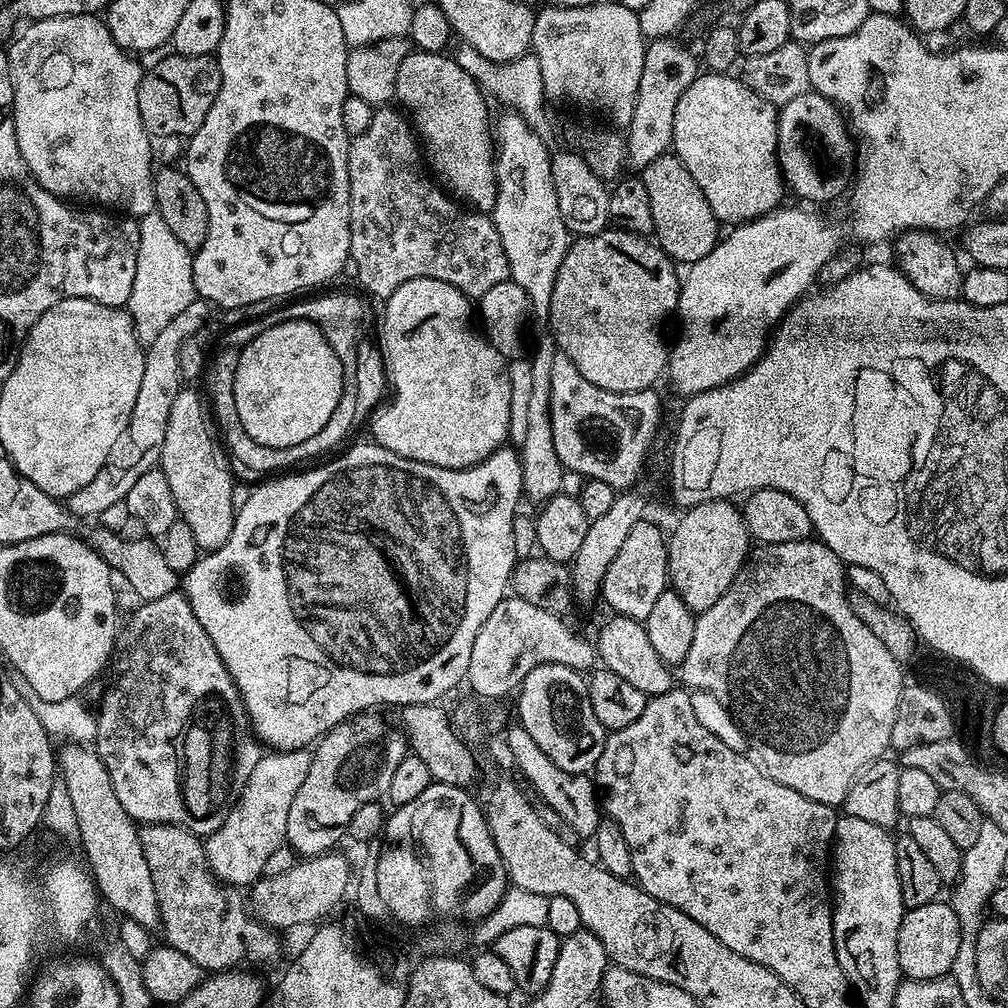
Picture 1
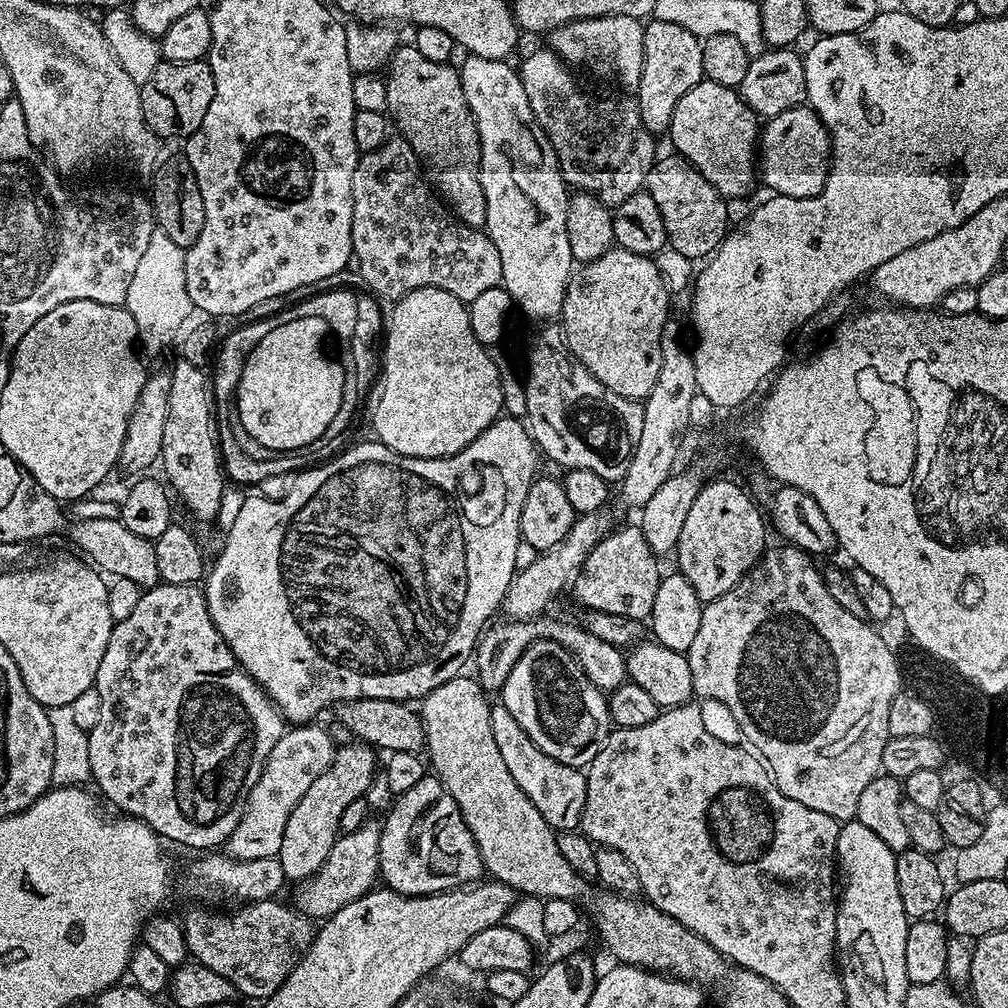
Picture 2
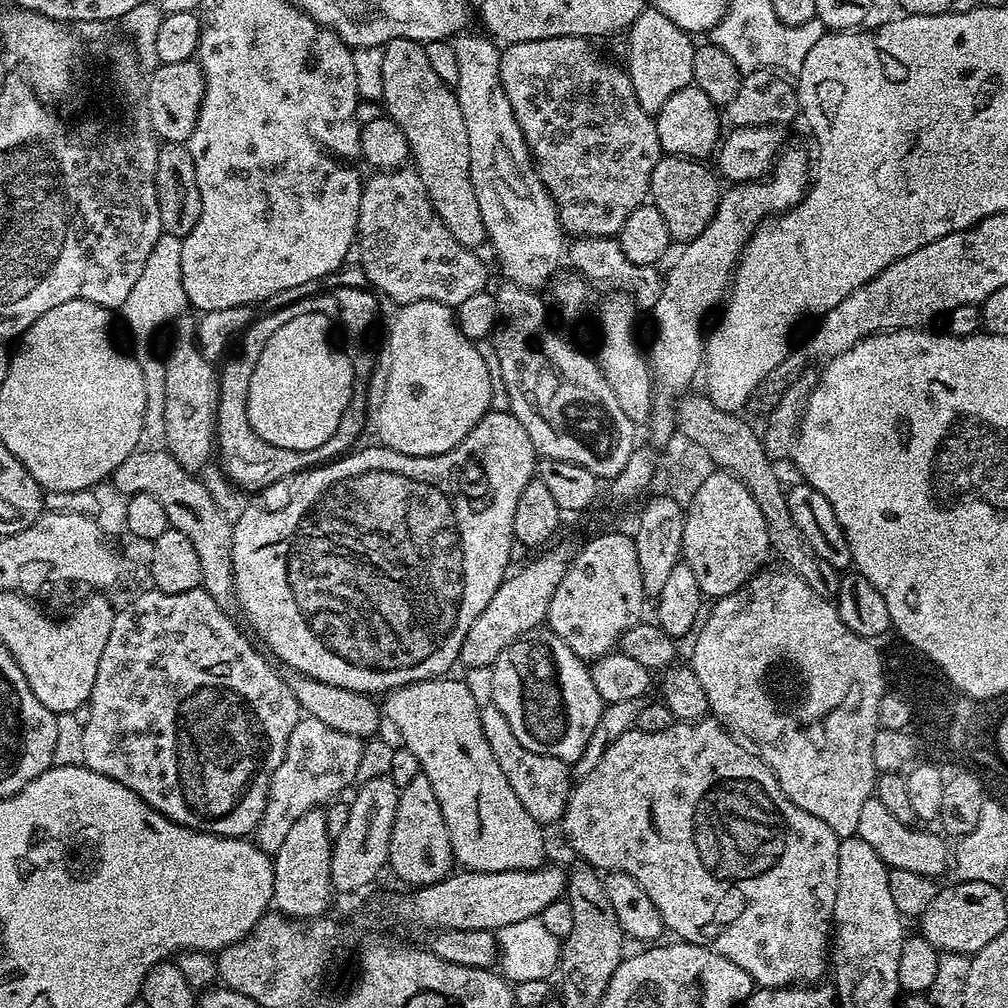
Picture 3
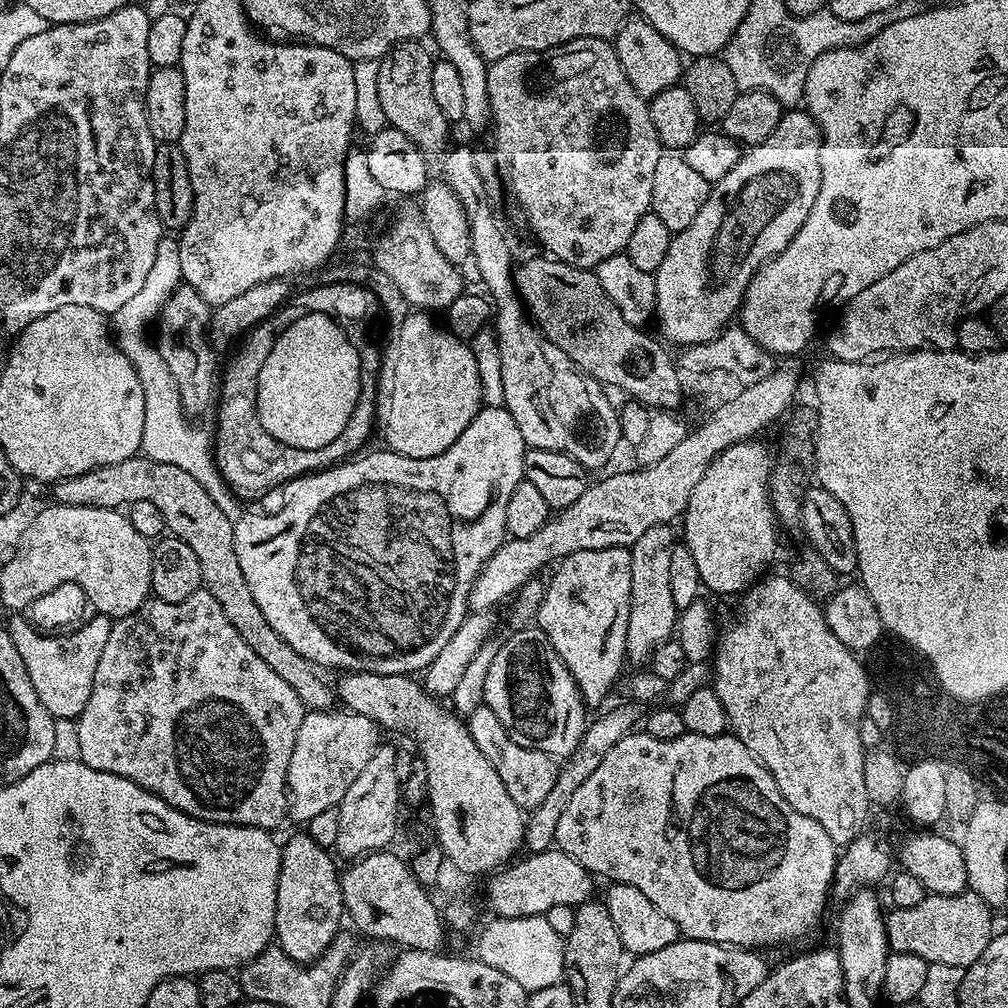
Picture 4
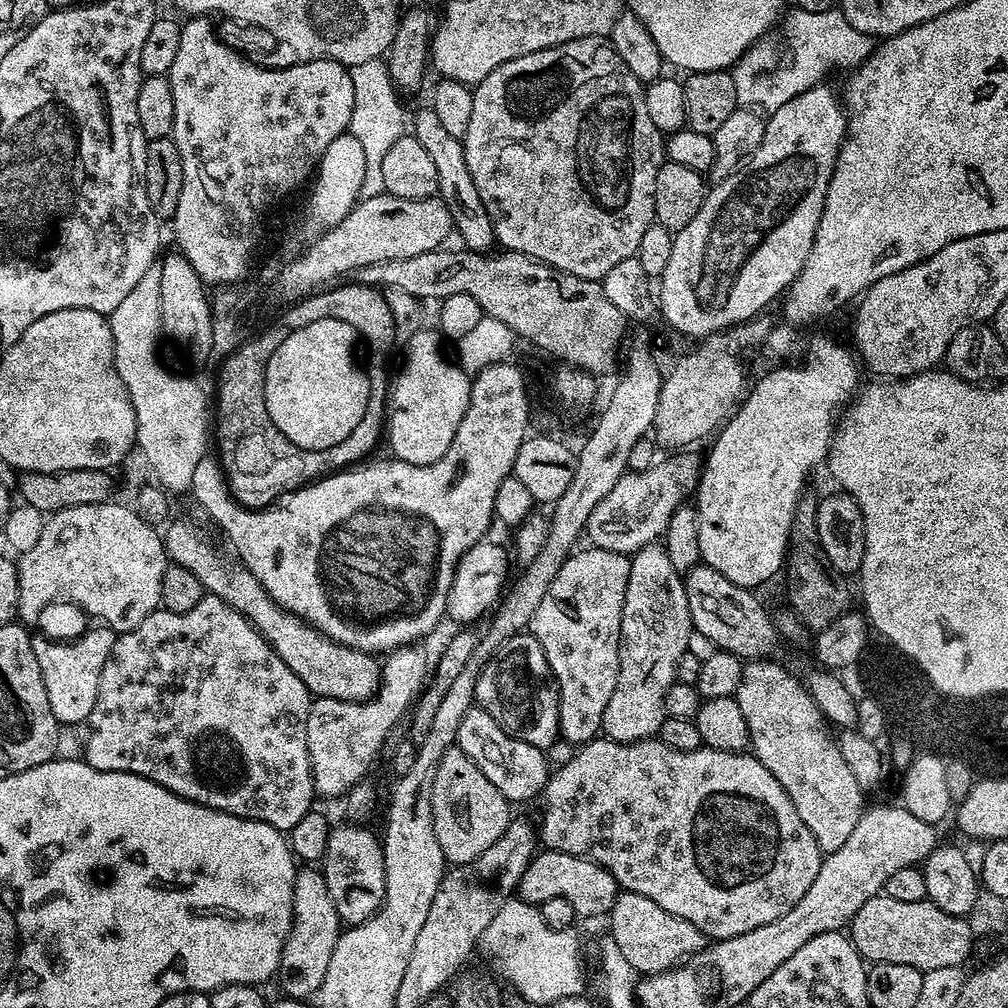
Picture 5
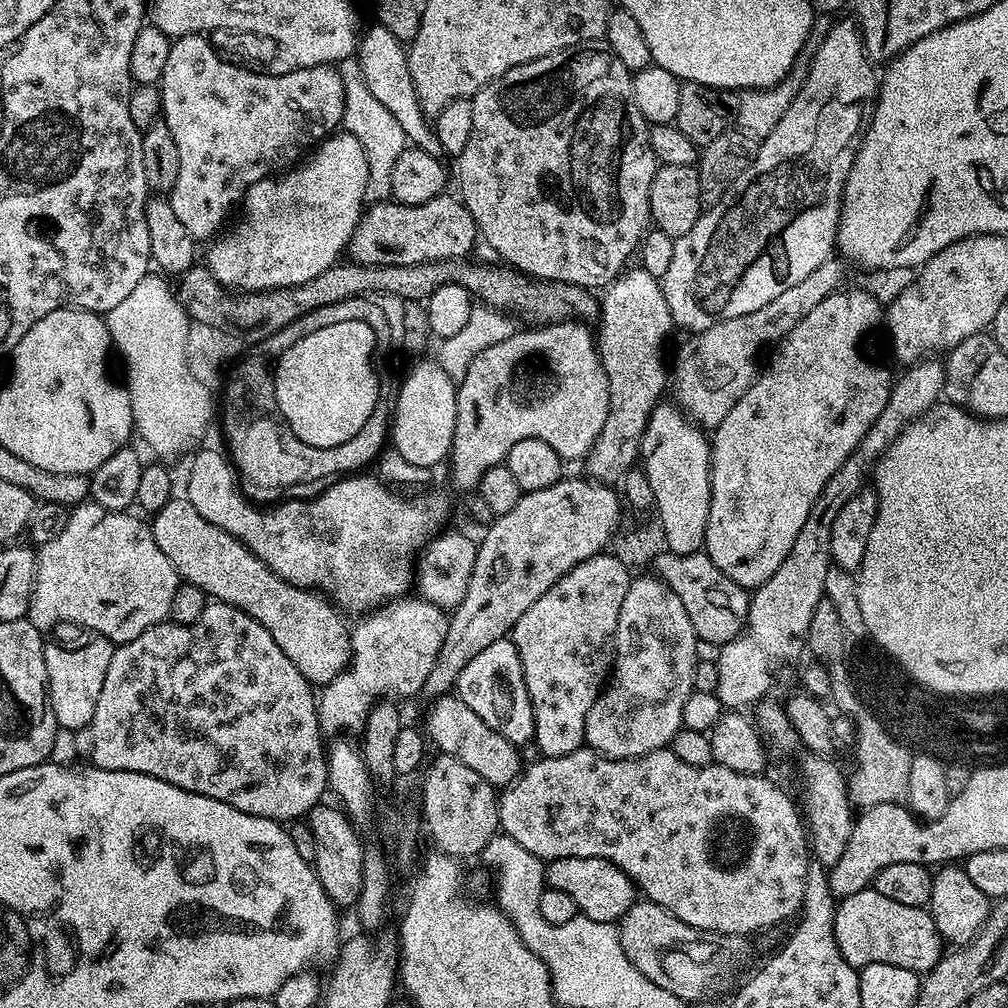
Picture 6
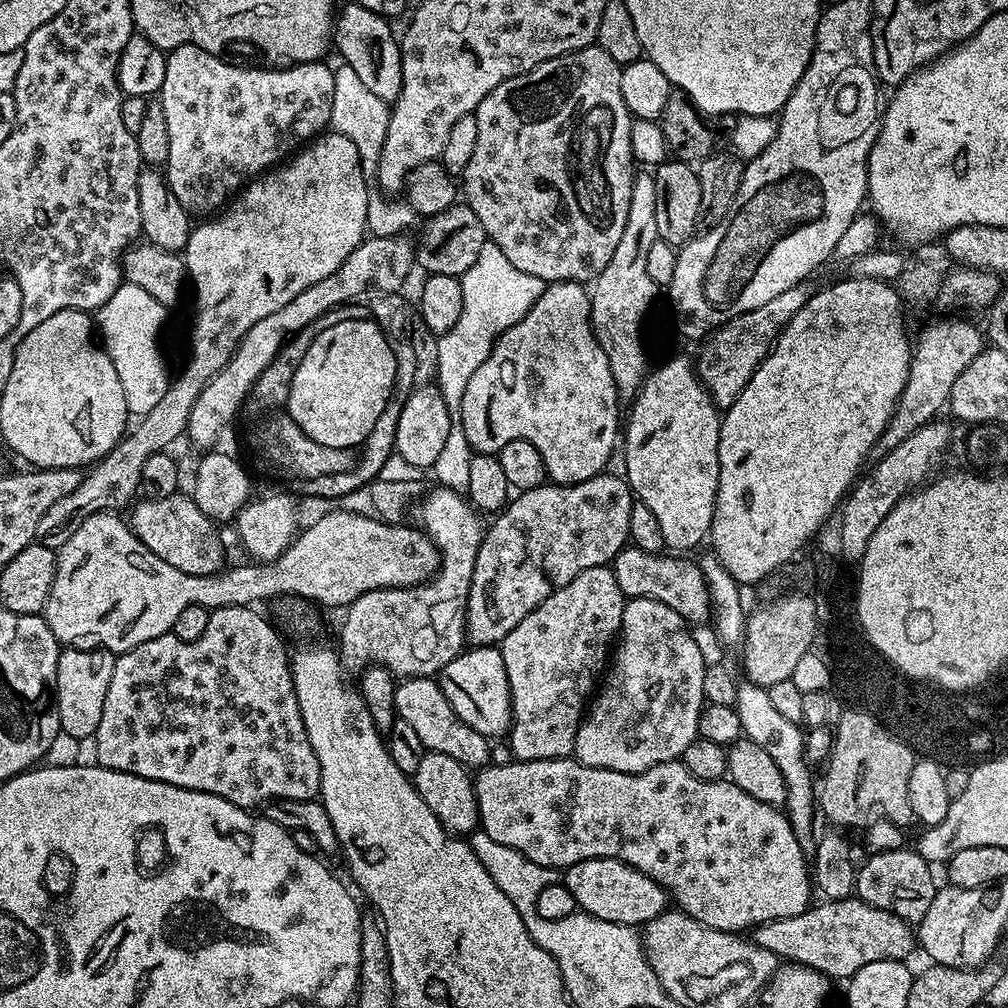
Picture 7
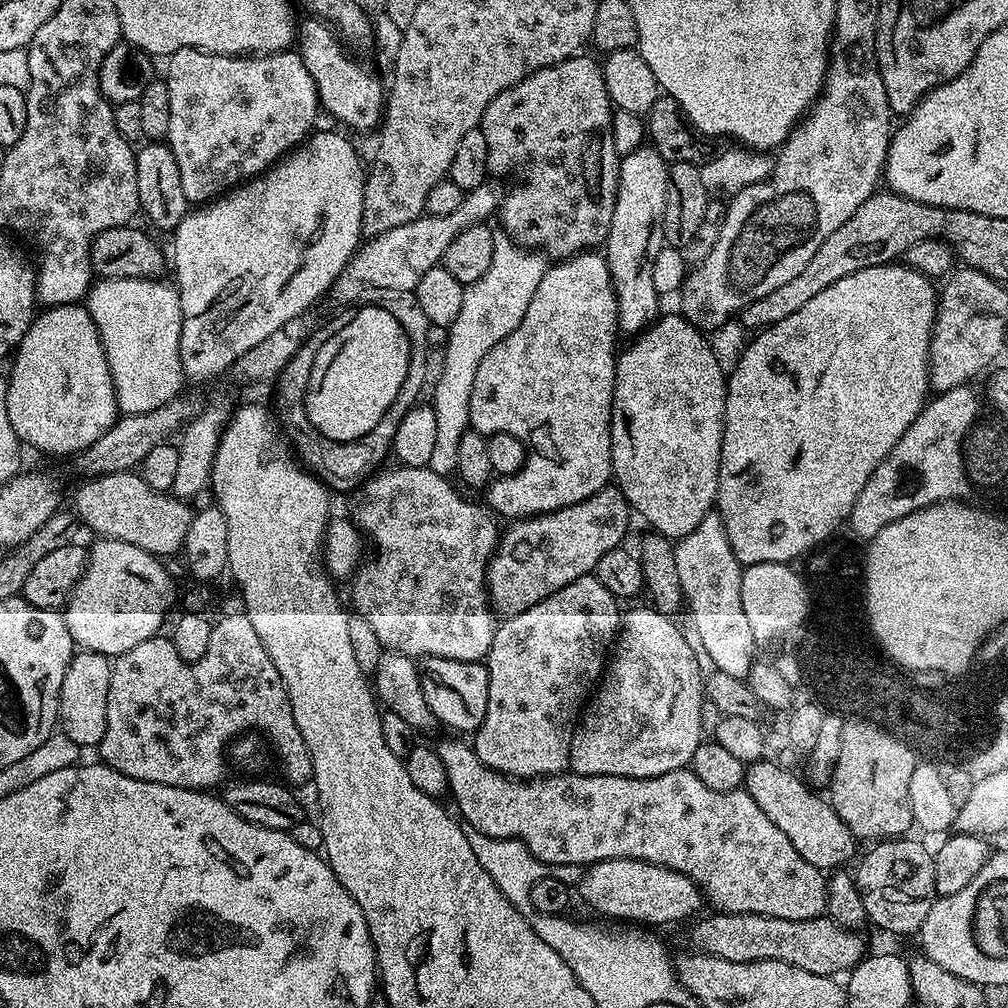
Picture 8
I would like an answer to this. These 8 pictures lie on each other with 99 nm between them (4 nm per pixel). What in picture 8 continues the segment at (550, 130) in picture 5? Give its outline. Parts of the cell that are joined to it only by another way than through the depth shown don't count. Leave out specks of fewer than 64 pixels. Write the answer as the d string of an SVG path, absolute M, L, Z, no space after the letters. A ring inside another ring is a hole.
M574 55L569 60L523 76L514 86L494 97L480 119L479 128L486 138L489 173L496 177L515 168L524 171L524 181L500 201L498 217L504 223L501 224L502 230L516 244L539 250L548 258L567 258L599 249L607 241L610 218L614 218L622 159L612 137L614 109L610 94L606 92L601 61L584 55Z

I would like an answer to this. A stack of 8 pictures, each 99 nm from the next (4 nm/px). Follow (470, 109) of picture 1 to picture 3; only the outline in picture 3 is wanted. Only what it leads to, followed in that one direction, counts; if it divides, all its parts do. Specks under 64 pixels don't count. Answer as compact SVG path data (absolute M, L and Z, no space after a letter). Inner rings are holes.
M398 38L383 45L382 54L382 108L388 117L406 134L408 155L416 173L422 178L430 202L442 218L446 230L467 248L476 250L488 238L486 222L482 222L482 210L478 210L478 197L470 182L470 138L466 134L466 118L462 118L462 106L458 106L455 91L434 74L430 62L426 62L423 47L417 41Z

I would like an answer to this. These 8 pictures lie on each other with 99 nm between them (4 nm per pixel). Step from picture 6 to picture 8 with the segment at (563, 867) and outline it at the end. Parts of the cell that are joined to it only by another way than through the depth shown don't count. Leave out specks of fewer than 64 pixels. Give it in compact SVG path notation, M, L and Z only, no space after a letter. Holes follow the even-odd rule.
M600 860L587 865L580 877L578 896L594 911L612 920L633 920L636 926L676 924L687 916L695 917L702 905L700 887L686 878L686 874L678 874L645 860Z

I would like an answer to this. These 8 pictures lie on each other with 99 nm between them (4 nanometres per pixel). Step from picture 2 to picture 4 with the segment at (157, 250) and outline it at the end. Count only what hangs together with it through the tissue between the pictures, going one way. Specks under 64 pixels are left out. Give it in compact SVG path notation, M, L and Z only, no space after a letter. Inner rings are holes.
M165 234L161 236L160 241L158 242L158 251L154 253L154 263L150 266L148 275L144 281L142 281L142 287L128 299L123 306L118 306L118 310L114 313L111 313L110 316L110 328L114 333L114 343L117 348L122 350L122 354L126 354L126 358L130 358L130 362L134 366L134 370L138 374L138 382L142 382L142 394L144 395L144 401L146 402L146 418L144 419L144 443L142 448L156 448L156 456L180 456L180 468L184 464L196 464L196 472L200 472L202 466L214 466L215 464L202 464L204 462L204 434L202 434L201 429L196 428L184 428L184 423L189 423L190 418L182 410L182 398L178 394L178 386L174 386L174 378L170 374L170 369L167 368L166 362L162 362L160 357L160 352L156 349L155 343L150 339L150 332L148 336L148 327L153 327L154 321L159 317L162 306L166 302L166 298L173 293L173 290L180 285L182 282L182 277L180 271L182 270L182 254L180 253L180 242L175 235Z

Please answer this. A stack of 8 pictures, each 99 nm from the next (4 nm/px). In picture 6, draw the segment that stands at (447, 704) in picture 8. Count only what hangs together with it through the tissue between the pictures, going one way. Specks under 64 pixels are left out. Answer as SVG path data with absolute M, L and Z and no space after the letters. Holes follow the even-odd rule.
M510 638L492 642L480 654L463 667L454 687L455 695L460 697L490 730L502 734L510 743L524 746L534 737L534 710L532 699L526 690L526 678L522 670L522 662L514 642Z

